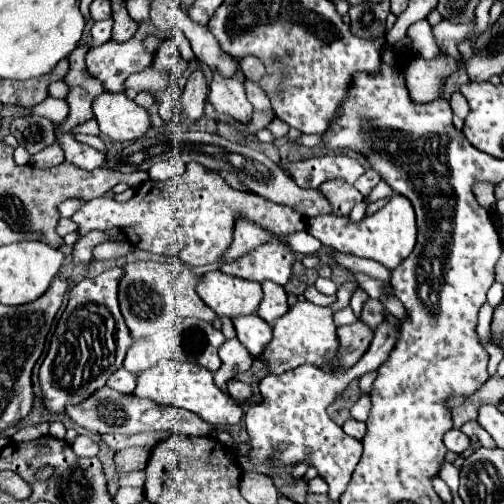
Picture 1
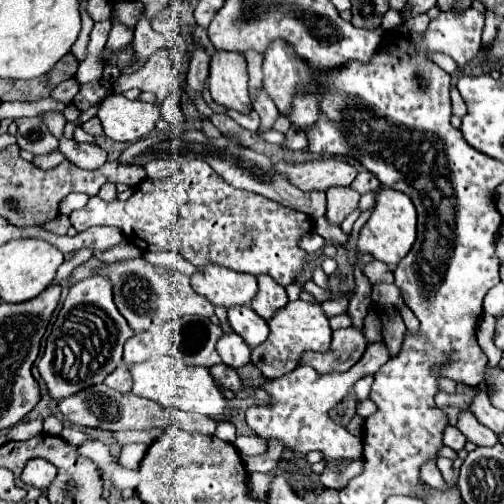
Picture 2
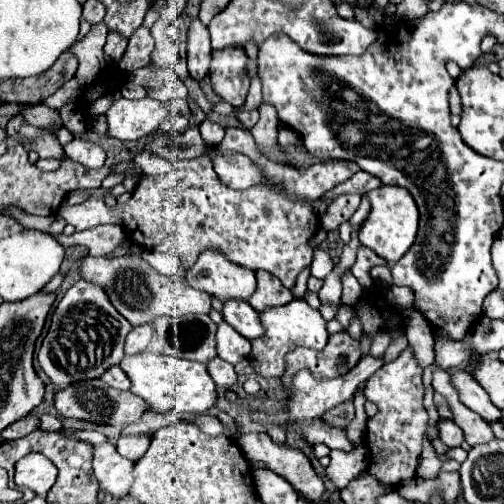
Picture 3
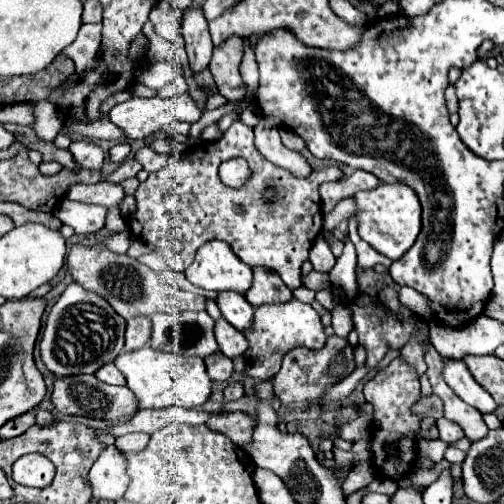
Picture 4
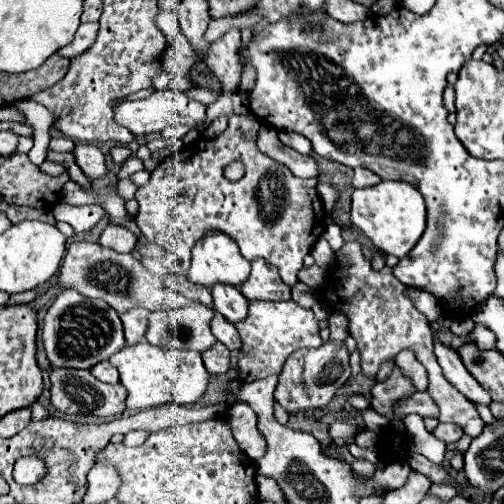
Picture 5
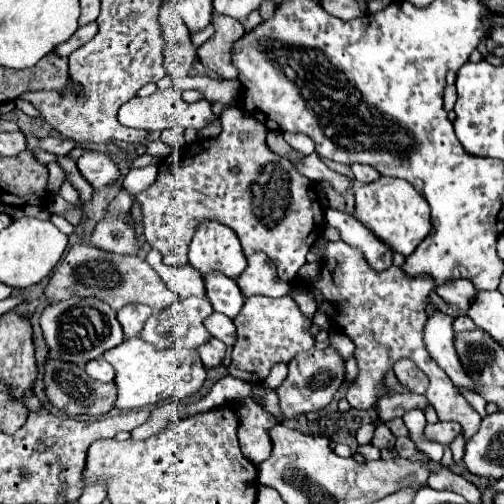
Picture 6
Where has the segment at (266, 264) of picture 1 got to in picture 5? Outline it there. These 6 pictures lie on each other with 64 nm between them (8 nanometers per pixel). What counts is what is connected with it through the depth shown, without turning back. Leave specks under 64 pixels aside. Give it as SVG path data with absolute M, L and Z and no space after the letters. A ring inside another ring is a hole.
M231 114L228 120L230 124L224 134L216 138L198 138L194 144L186 146L180 154L160 162L160 166L152 172L150 182L136 190L136 200L140 208L134 220L140 232L146 236L146 240L166 250L164 260L170 274L186 274L190 268L194 244L208 232L216 230L230 236L238 244L240 254L248 262L264 258L268 264L278 268L280 278L288 286L294 286L298 282L298 272L302 270L304 256L310 252L310 248L326 228L326 212L320 206L320 196L316 192L318 178L312 180L296 178L282 164L276 164L268 160L268 156L262 156L260 150L256 148L256 130L260 128L258 120L250 118L248 114ZM234 160L240 160L246 166L246 174L238 182L230 182L222 176L224 166ZM58 202L52 212L56 220L68 222L76 234L92 229L105 213L99 205L72 206L66 202Z

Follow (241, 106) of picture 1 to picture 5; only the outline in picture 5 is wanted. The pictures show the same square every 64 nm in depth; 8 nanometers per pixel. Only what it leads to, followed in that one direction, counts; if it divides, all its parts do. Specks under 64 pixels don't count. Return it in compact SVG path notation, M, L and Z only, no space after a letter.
M240 30L226 32L220 40L210 44L206 66L220 80L224 92L238 92L240 86Z

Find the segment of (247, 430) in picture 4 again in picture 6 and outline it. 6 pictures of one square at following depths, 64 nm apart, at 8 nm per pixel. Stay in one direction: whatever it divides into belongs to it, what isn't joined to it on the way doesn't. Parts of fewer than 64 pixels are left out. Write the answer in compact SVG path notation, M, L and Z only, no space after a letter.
M242 400L236 404L238 416L238 442L254 464L260 464L272 452L272 442L268 440L268 428L276 424L274 416L270 416L264 408L260 408L254 400Z

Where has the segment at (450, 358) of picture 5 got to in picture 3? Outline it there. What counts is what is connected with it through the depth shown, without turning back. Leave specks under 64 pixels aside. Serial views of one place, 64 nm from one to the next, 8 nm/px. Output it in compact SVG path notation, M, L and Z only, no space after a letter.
M460 368L452 370L450 376L452 376L452 384L456 384L460 402L464 406L468 406L476 414L480 414L488 424L502 420L502 412L490 402L486 390L472 376L468 376L466 372L460 372Z

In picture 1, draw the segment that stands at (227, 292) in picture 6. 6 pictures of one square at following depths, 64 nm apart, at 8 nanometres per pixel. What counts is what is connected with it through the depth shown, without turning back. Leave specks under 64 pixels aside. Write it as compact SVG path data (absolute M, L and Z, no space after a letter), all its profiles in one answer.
M240 316L240 320L234 322L238 340L244 344L244 348L252 354L252 358L260 358L266 346L272 340L272 328L268 322L264 322L260 316Z

